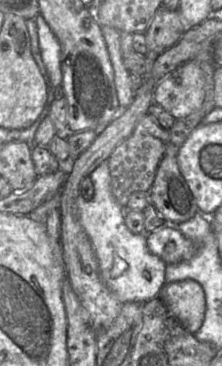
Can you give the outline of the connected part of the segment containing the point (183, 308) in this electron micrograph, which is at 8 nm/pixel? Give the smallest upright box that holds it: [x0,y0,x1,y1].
[158,279,206,334]

